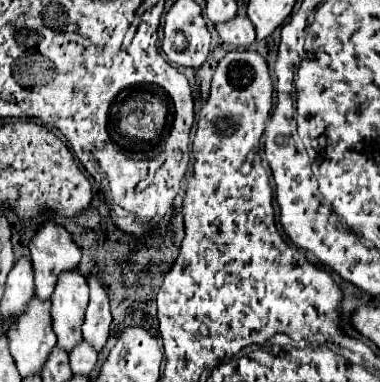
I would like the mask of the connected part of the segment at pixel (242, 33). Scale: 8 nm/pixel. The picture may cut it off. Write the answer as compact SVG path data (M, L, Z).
M235 16L233 20L229 20L229 24L217 24L215 30L223 42L239 48L247 48L255 42L255 28L249 18Z

